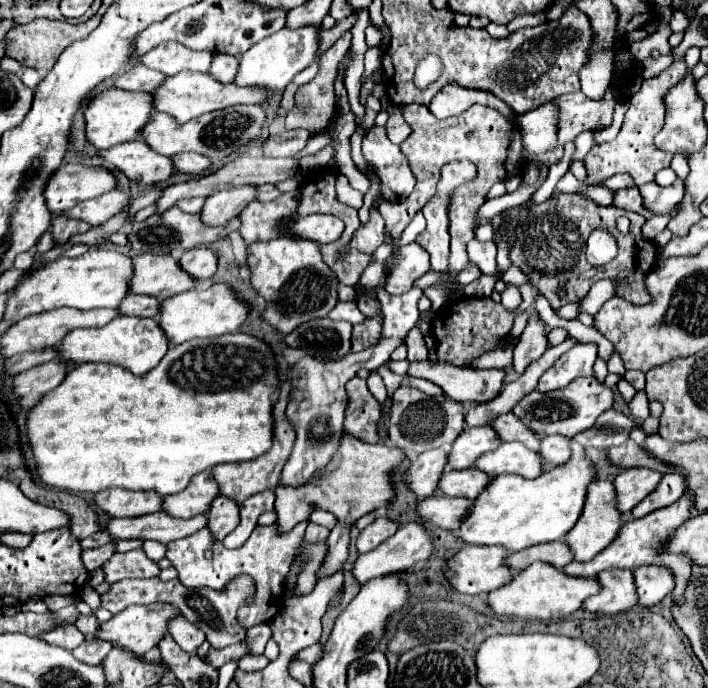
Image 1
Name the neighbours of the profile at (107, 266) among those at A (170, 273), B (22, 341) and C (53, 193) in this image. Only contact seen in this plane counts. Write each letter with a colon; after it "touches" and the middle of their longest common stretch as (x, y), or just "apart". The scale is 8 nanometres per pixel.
A: touches (132, 275)
B: touches (65, 306)
C: apart

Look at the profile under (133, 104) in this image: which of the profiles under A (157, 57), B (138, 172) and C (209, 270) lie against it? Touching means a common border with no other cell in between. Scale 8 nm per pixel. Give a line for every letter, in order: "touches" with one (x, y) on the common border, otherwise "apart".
A: apart
B: touches (118, 143)
C: apart

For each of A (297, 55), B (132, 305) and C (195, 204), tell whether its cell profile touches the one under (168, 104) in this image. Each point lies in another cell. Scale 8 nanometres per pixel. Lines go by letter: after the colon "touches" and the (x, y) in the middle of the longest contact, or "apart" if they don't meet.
A: touches (251, 86)
B: apart
C: apart

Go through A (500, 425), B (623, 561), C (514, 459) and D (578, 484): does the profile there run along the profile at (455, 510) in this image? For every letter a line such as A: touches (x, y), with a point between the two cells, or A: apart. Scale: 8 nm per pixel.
A: apart
B: apart
C: apart
D: touches (466, 517)

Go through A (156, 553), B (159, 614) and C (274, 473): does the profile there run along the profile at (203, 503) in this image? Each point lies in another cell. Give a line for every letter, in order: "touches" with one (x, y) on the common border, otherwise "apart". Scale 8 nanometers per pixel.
A: apart
B: apart
C: touches (216, 481)

